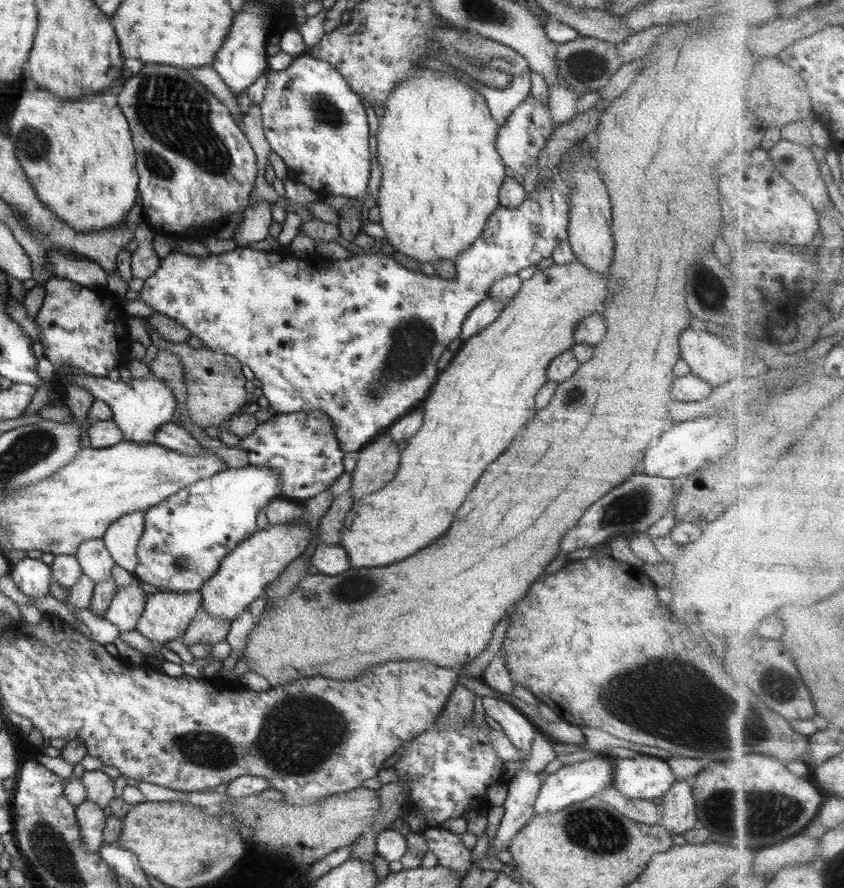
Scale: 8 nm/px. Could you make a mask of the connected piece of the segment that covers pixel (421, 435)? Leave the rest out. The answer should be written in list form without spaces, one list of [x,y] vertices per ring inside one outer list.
[[[572,260],[571,264],[553,264],[545,270],[538,270],[530,280],[524,280],[519,292],[509,300],[506,309],[489,325],[476,336],[464,342],[453,357],[446,368],[438,373],[437,381],[432,385],[428,393],[428,397],[417,408],[422,409],[424,420],[418,429],[418,432],[407,441],[407,446],[400,453],[399,470],[394,478],[388,481],[380,490],[374,491],[364,497],[360,497],[358,501],[352,503],[352,508],[346,513],[342,525],[342,543],[341,547],[348,553],[351,566],[360,568],[360,566],[388,566],[394,562],[400,562],[408,556],[412,556],[414,552],[418,552],[420,548],[426,548],[430,542],[434,542],[436,538],[440,538],[452,524],[454,520],[454,512],[460,508],[460,504],[466,500],[468,492],[474,488],[474,484],[478,482],[478,478],[482,476],[482,472],[486,470],[486,466],[490,462],[494,462],[498,456],[504,454],[504,450],[508,448],[508,444],[520,434],[520,430],[532,420],[534,416],[534,396],[538,394],[538,388],[547,382],[547,366],[550,361],[560,353],[571,349],[575,343],[573,335],[576,329],[576,322],[584,319],[590,312],[594,312],[594,308],[600,308],[606,300],[608,300],[608,276],[595,274],[591,269],[585,268],[580,260]]]

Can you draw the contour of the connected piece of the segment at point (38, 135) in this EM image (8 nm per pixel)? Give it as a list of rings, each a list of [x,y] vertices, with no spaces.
[[[46,90],[24,92],[10,118],[9,134],[15,146],[16,158],[36,190],[40,202],[54,212],[62,222],[78,232],[98,232],[126,221],[126,216],[138,198],[138,171],[132,134],[124,114],[110,92],[78,96],[76,100],[60,100]]]

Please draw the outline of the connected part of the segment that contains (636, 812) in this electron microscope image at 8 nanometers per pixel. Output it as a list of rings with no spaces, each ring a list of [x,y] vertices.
[[[613,784],[596,797],[635,822],[646,825],[661,825],[660,806],[651,800],[628,798],[628,796],[622,795]]]

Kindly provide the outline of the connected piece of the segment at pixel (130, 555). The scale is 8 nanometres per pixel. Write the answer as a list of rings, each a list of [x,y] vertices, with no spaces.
[[[147,510],[124,514],[111,523],[106,529],[102,540],[110,552],[115,564],[124,570],[133,572],[138,564],[136,550],[144,530],[144,514]]]

